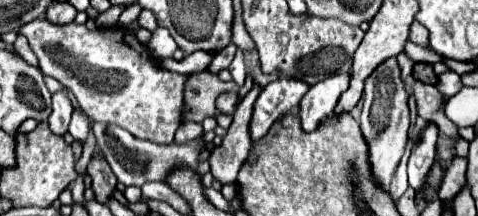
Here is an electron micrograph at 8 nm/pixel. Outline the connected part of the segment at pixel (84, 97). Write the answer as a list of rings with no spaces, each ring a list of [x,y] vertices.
[[[35,19],[23,25],[19,33],[29,39],[41,71],[69,87],[89,119],[121,125],[147,141],[161,145],[173,143],[173,135],[183,121],[185,83],[189,75],[161,69],[129,27],[117,25],[89,31],[77,23],[55,25],[47,19]]]

